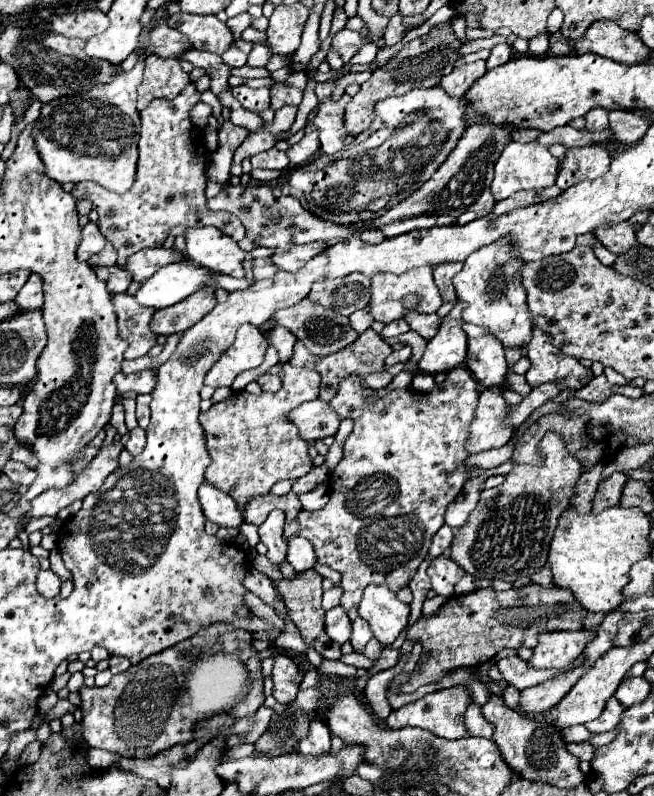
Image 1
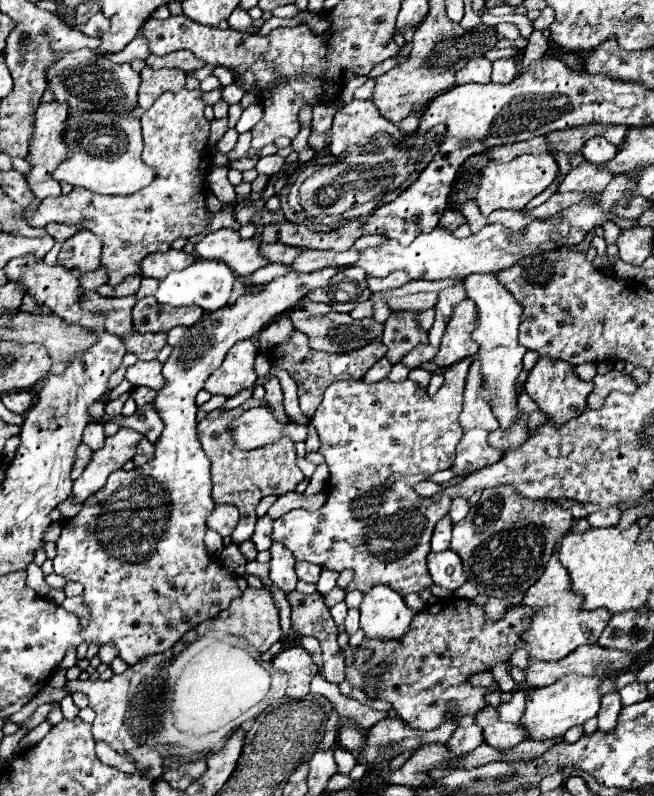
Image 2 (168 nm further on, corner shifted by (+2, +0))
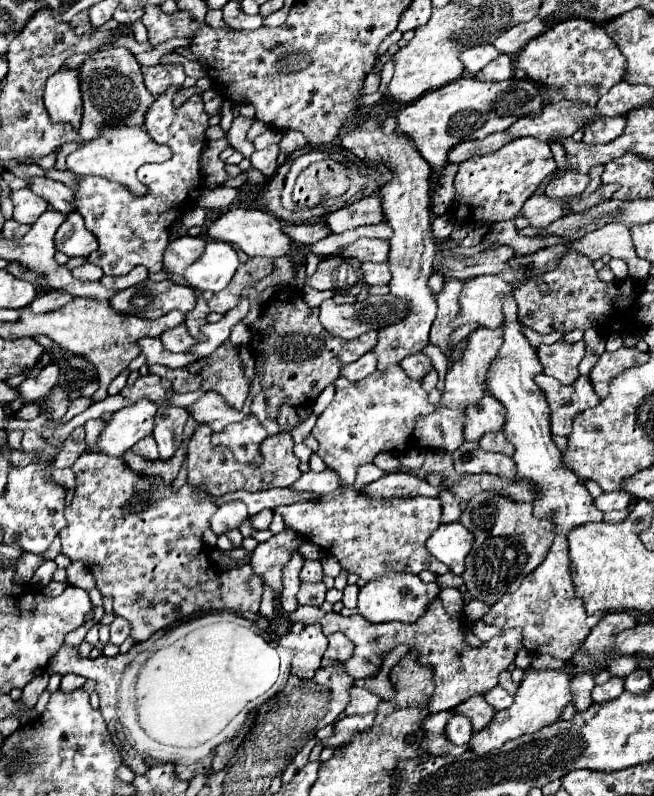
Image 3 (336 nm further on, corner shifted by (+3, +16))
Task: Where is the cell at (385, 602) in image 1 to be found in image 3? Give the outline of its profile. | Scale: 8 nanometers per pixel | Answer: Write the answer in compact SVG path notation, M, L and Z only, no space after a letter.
M398 574L398 576L382 576L378 580L370 580L358 594L358 614L362 614L370 622L414 622L418 620L430 602L440 594L440 586L436 582L424 584L414 574Z

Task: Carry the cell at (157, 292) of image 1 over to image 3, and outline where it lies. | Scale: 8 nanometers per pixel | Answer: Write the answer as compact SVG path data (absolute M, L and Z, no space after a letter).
M208 240L204 256L194 262L184 276L198 290L220 292L230 284L238 266L238 252L228 242Z

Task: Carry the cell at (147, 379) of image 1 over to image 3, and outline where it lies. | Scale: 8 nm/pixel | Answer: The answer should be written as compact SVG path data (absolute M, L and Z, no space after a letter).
M142 338L140 348L142 348L142 354L146 354L148 364L162 364L168 368L186 368L188 364L196 362L196 356L192 354L174 354L166 350L160 338Z

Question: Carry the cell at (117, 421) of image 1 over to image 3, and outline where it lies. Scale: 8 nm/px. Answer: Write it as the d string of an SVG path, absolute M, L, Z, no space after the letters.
M124 368L124 370L122 370L122 372L112 380L112 384L110 384L110 388L108 388L108 394L118 394L118 392L126 386L128 374L130 374L130 370L128 370L128 368Z

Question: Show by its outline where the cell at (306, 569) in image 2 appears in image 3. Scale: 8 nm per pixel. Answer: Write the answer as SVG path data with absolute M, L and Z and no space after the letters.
M306 560L304 568L300 572L300 580L302 582L322 582L324 572L322 572L322 564L318 560Z

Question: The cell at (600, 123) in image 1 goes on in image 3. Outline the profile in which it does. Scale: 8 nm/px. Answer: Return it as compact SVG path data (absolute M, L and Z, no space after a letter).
M600 116L592 122L590 128L586 128L582 140L586 144L606 144L622 136L624 126L626 126L624 116Z

